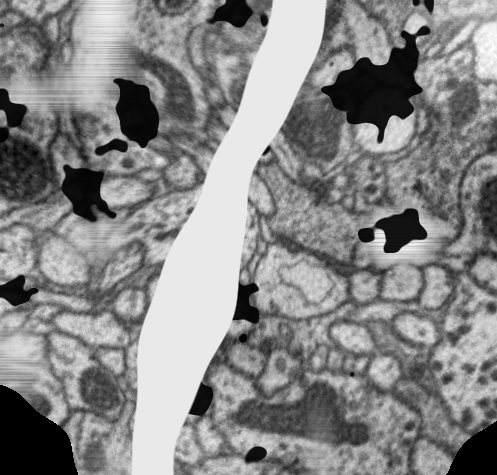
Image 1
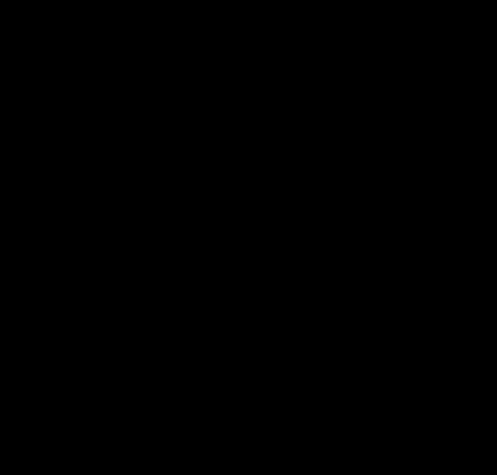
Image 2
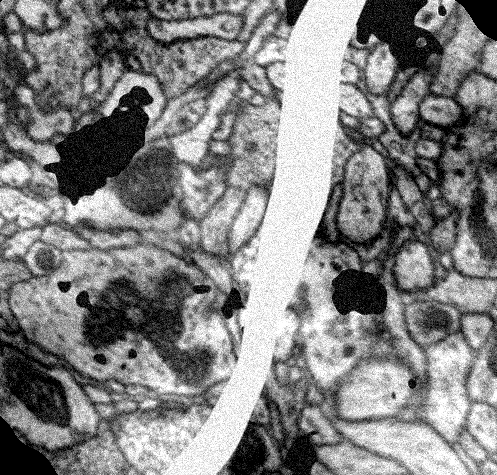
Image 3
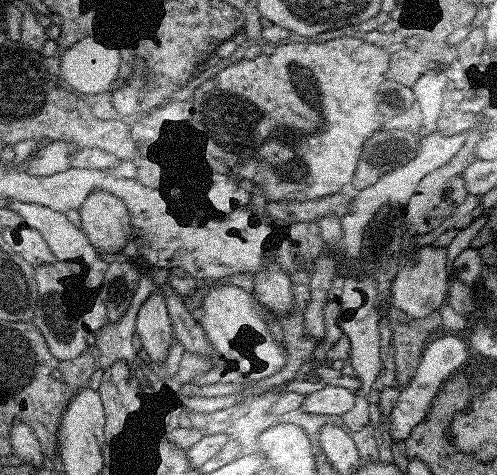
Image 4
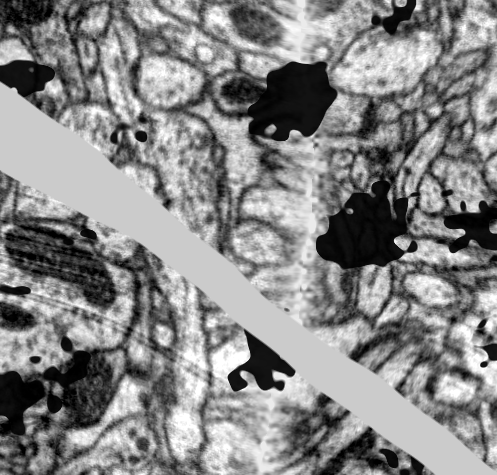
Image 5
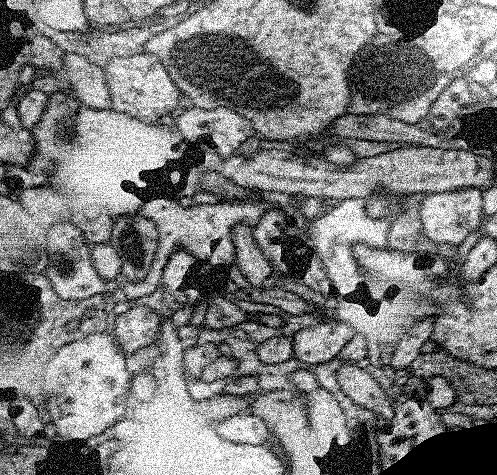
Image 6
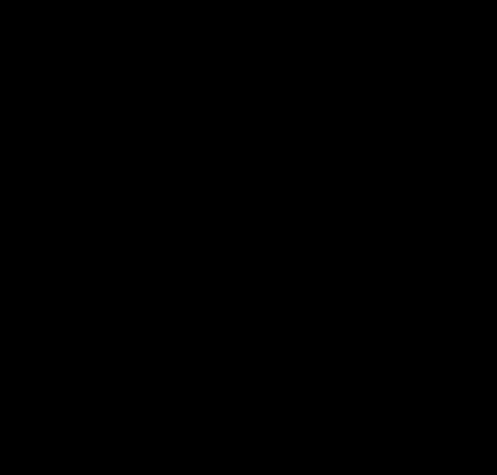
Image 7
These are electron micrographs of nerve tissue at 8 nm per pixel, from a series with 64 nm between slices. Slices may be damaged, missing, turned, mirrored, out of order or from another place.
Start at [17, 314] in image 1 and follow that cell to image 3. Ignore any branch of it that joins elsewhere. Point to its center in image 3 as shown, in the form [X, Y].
[490, 471]

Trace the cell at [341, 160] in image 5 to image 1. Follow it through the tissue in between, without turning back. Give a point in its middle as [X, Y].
[279, 367]

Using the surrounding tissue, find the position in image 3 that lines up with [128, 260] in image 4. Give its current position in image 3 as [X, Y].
[404, 328]

